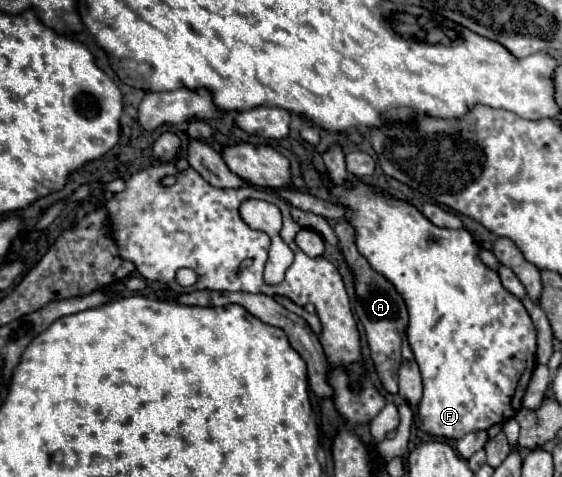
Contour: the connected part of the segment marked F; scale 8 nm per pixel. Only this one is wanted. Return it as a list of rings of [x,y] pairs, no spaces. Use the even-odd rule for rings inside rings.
[[[353,183],[351,189],[333,185],[335,201],[353,205],[353,221],[359,253],[371,267],[393,281],[409,309],[407,339],[423,375],[423,431],[433,437],[461,439],[469,431],[487,431],[495,423],[513,419],[529,379],[537,367],[535,325],[523,307],[499,281],[497,273],[479,259],[479,245],[465,229],[437,229],[413,205],[377,193],[373,187]]]

